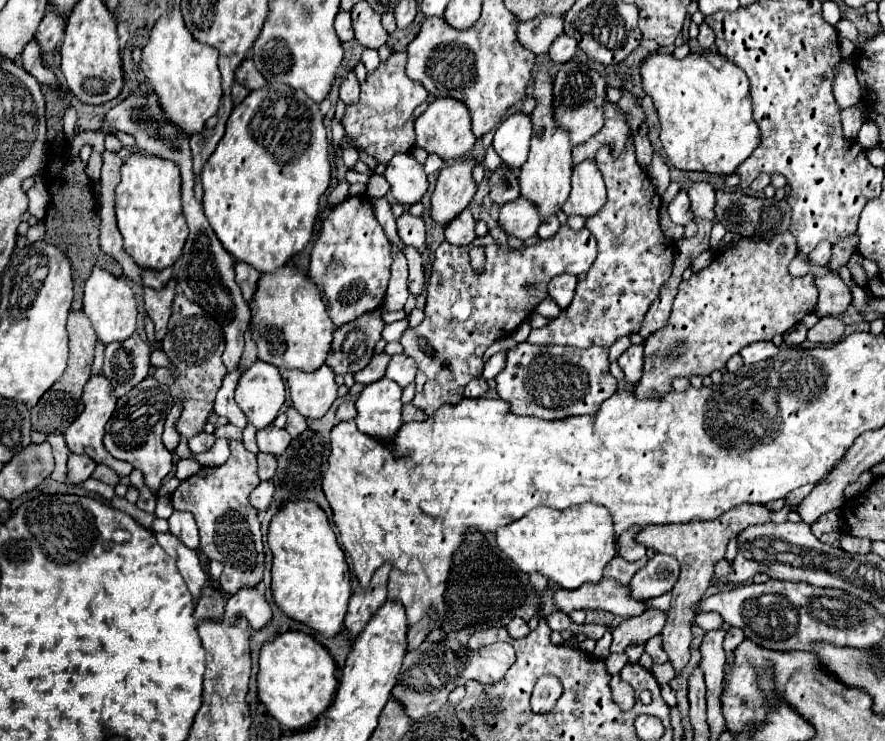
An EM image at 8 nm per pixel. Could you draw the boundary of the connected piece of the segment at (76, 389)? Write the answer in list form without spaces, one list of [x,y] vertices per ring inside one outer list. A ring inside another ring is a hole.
[[[70,311],[68,315],[68,335],[70,335],[70,359],[64,375],[42,395],[42,399],[32,407],[32,427],[44,435],[64,433],[72,421],[82,413],[82,387],[90,379],[90,367],[94,359],[94,343],[96,333],[92,329],[90,319],[84,311]]]

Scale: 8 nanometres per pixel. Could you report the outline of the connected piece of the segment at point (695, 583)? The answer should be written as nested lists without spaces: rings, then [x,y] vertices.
[[[807,484],[794,491],[787,496],[787,503],[782,511],[770,511],[766,505],[738,505],[738,509],[730,509],[724,515],[720,515],[714,521],[690,521],[690,523],[682,523],[682,525],[648,525],[642,527],[636,533],[636,541],[644,547],[652,547],[658,553],[666,553],[666,555],[674,555],[680,561],[680,576],[674,588],[672,595],[672,607],[666,619],[666,625],[662,629],[662,641],[664,641],[664,649],[676,669],[676,673],[680,673],[684,669],[684,665],[690,659],[690,641],[692,641],[692,633],[690,633],[690,621],[696,615],[696,603],[702,599],[704,591],[710,587],[710,579],[712,579],[712,569],[714,563],[720,561],[726,553],[726,545],[728,539],[734,537],[734,533],[744,531],[750,525],[758,525],[758,523],[784,523],[790,508],[799,504],[814,488],[813,484]]]

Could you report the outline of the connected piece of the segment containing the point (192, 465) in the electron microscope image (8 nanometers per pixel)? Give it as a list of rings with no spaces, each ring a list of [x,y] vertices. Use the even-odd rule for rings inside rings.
[[[180,459],[180,461],[176,463],[176,473],[174,473],[174,477],[180,479],[180,481],[184,481],[184,479],[192,477],[192,475],[198,473],[198,471],[200,471],[200,467],[198,467],[196,461],[192,461],[192,459]]]

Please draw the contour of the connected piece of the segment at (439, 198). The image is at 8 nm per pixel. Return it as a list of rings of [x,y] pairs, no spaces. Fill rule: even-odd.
[[[468,157],[460,163],[446,165],[440,171],[430,197],[430,217],[434,223],[446,225],[468,207],[472,195],[476,193],[476,185],[472,181],[472,167],[474,161],[472,157]]]

